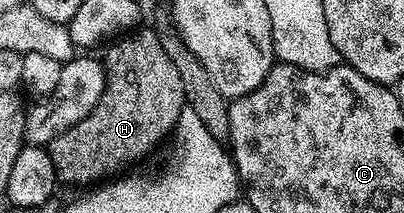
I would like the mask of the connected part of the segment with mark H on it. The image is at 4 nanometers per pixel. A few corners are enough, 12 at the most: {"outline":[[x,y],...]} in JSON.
{"outline":[[155,28],[113,40],[104,94],[47,146],[63,184],[146,156],[186,107]]}

